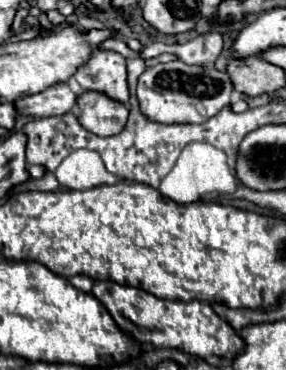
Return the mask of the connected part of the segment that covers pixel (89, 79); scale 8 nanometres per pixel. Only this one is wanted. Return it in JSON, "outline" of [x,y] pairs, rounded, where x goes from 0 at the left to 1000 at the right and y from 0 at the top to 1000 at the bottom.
{"outline":[[[339,135],[311,168],[269,189],[262,211],[290,243],[360,249],[430,281],[451,276],[441,159],[395,135]]]}

